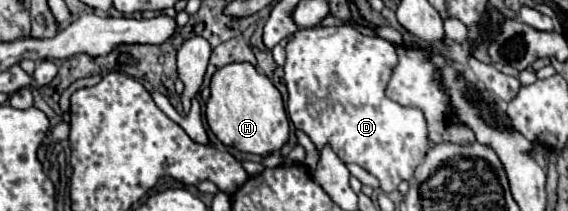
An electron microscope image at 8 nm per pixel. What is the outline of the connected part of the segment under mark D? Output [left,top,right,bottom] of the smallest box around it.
[284,25,430,193]

